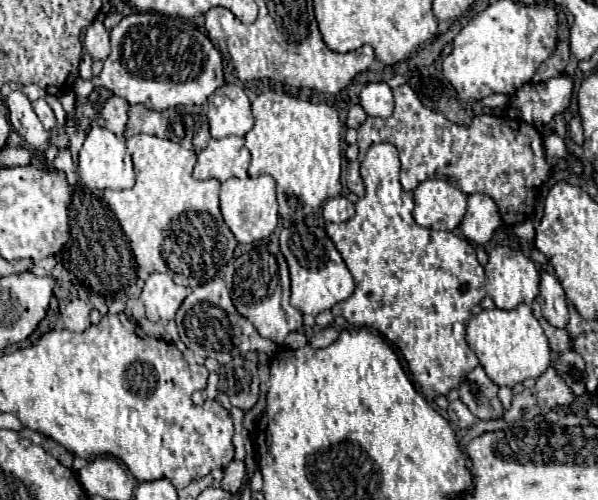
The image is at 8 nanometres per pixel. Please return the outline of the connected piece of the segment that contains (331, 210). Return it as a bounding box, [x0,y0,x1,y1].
[322,196,355,222]

